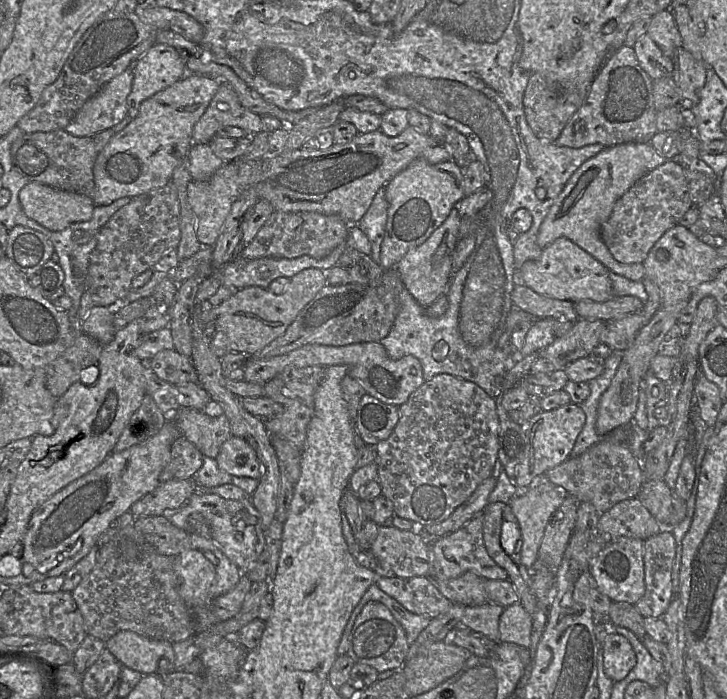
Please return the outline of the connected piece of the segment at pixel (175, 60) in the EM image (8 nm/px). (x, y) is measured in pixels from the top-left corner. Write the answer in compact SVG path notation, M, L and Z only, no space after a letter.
M155 43L136 61L132 90L127 97L128 116L136 118L142 102L180 81L185 69L184 55L176 48Z

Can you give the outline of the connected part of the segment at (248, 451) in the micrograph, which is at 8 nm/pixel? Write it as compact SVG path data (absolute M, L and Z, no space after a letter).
M236 436L222 444L215 460L220 470L233 476L260 480L263 475L255 450L246 440Z

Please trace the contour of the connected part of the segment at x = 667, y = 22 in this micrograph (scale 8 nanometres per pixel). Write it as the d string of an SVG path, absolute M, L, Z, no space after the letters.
M664 10L652 17L651 24L648 28L647 34L658 45L665 56L672 58L674 62L674 55L676 50L682 46L682 37L678 31L675 18L670 10Z

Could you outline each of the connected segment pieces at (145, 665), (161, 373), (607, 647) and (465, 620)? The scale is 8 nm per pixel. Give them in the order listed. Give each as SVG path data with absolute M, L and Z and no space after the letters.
M130 630L117 632L105 645L123 666L143 675L156 673L162 659L175 660L171 642L149 639Z
M175 349L158 352L147 365L160 379L173 386L199 382L191 358L179 354Z
M610 632L603 645L603 665L612 681L623 680L636 665L636 654L630 642L622 635Z
M487 603L481 606L466 606L458 625L466 627L472 633L480 634L494 642L499 641L499 620L504 611L497 603Z

